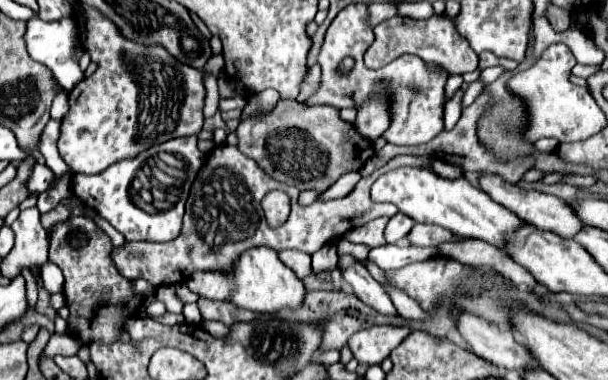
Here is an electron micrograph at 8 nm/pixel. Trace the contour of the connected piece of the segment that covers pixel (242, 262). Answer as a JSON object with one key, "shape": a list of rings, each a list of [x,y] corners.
{"shape":[[[251,248],[243,252],[239,258],[239,264],[235,264],[237,272],[223,276],[217,272],[195,272],[189,280],[187,286],[191,292],[209,298],[209,300],[229,300],[237,304],[239,308],[247,308],[251,312],[259,314],[275,314],[279,310],[297,310],[303,304],[305,298],[305,284],[297,274],[287,268],[275,250],[271,248]]]}

